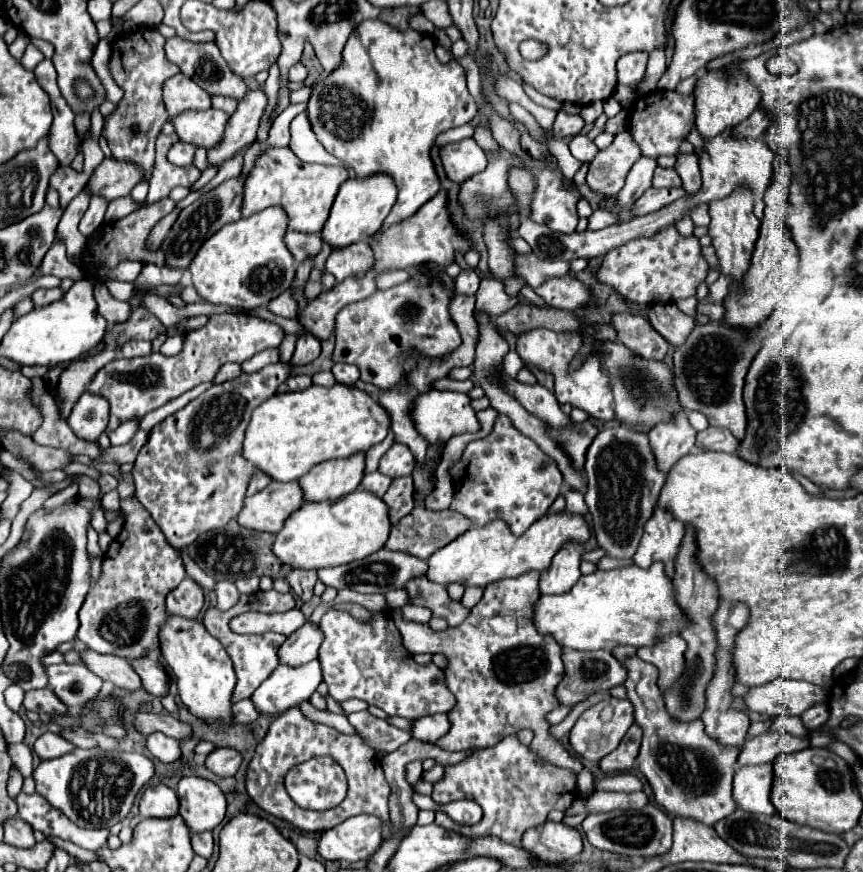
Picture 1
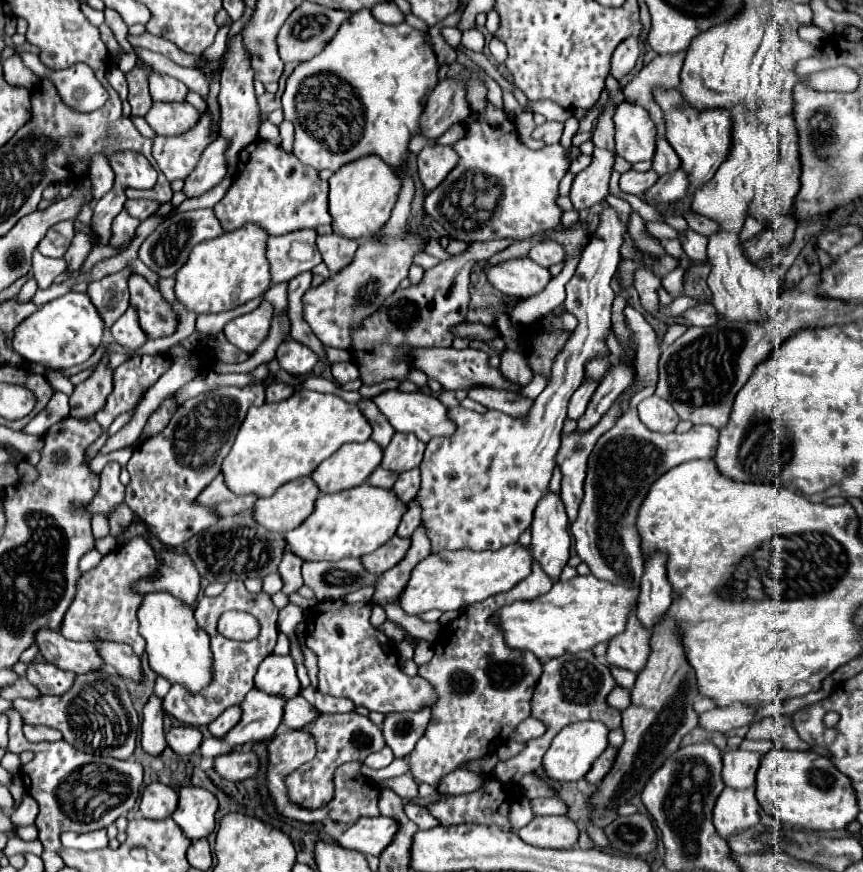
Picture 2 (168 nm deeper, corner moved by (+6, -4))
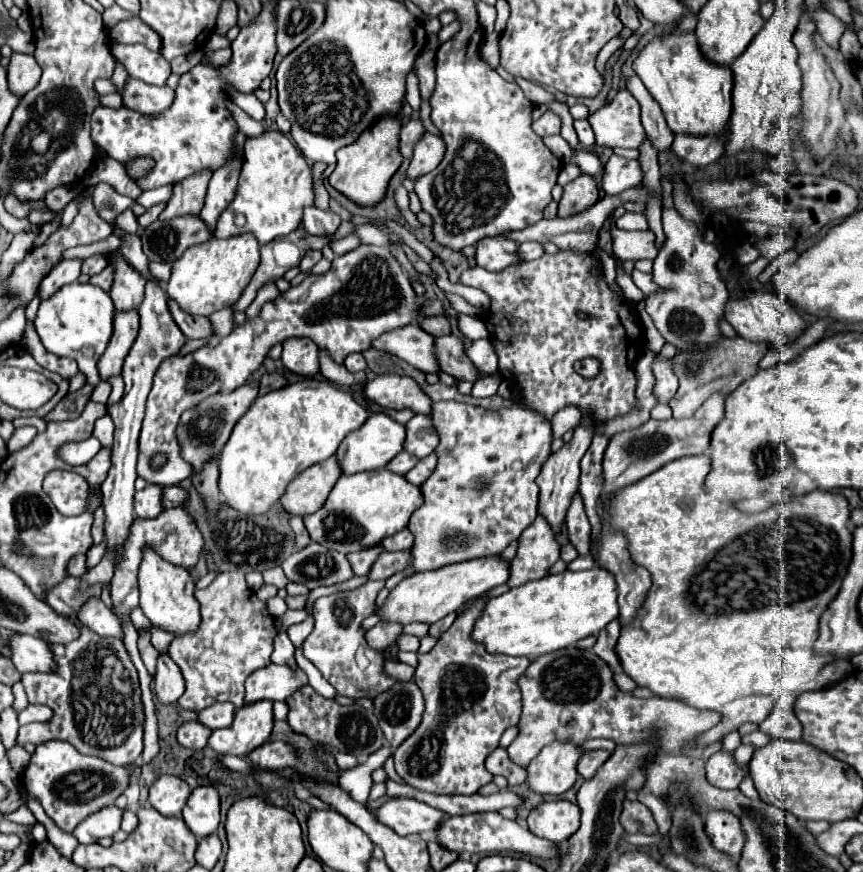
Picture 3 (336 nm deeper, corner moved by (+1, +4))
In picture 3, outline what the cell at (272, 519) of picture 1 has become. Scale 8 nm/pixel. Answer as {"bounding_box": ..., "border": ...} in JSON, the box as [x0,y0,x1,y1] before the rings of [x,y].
{"bounding_box":[282,455,342,517],"border":[[[336,455],[328,457],[324,463],[308,467],[288,485],[288,491],[282,497],[282,505],[288,507],[292,515],[302,517],[318,511],[340,475],[342,469]]]}

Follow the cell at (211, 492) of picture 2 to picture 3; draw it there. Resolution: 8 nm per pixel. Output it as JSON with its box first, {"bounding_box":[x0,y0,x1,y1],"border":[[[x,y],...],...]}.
{"bounding_box":[162,485,186,509],"border":[[[178,485],[178,487],[166,487],[164,489],[164,497],[162,497],[162,507],[170,509],[170,507],[178,507],[186,501],[186,491]]]}

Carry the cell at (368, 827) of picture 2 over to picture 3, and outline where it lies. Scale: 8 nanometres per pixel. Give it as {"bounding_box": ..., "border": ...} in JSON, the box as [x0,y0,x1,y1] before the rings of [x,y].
{"bounding_box":[378,797,448,840],"border":[[[396,797],[386,801],[378,811],[380,823],[392,827],[398,835],[420,834],[424,839],[432,840],[432,832],[448,817],[444,811],[434,809],[422,801],[410,797]]]}

